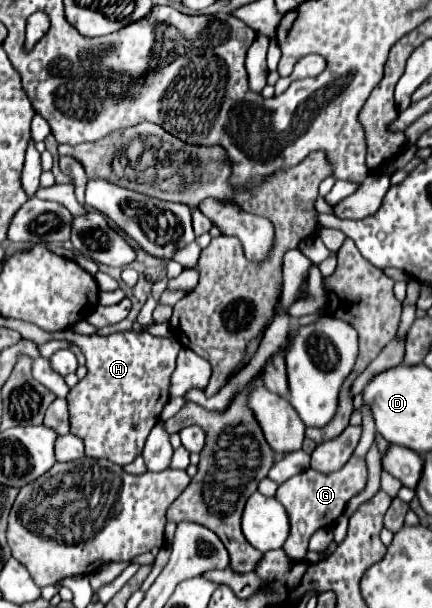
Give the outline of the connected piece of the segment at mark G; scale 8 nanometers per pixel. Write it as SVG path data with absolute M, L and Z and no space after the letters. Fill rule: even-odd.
M351 456L349 462L331 474L319 474L315 470L305 470L287 482L283 482L275 494L275 498L283 504L289 516L289 538L283 544L283 550L287 556L295 560L303 560L307 554L307 544L309 538L319 530L319 528L331 528L333 522L343 514L347 502L357 496L361 490L365 490L367 484L367 466L365 458Z

